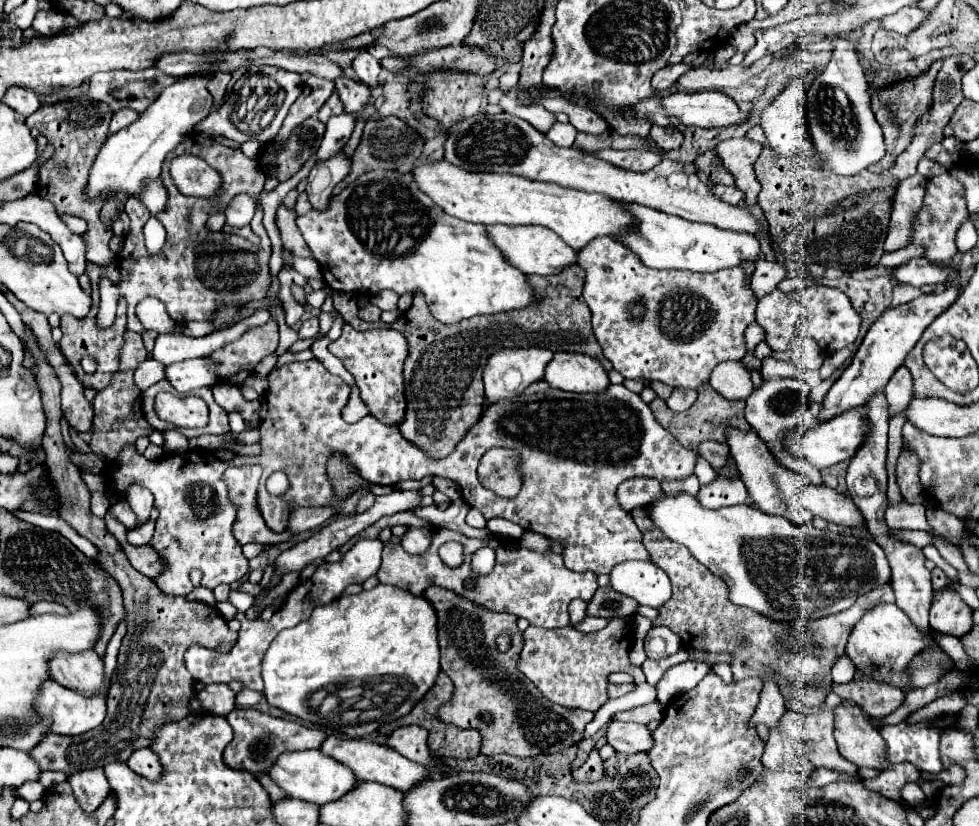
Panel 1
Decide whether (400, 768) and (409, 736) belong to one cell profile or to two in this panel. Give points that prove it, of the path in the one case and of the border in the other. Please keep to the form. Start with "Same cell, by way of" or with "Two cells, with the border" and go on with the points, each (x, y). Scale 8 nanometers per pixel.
Two cells, with the border (385, 745), (394, 751), (398, 751), (401, 756), (410, 759), (410, 761), (424, 764), (424, 767), (427, 767), (433, 776)

